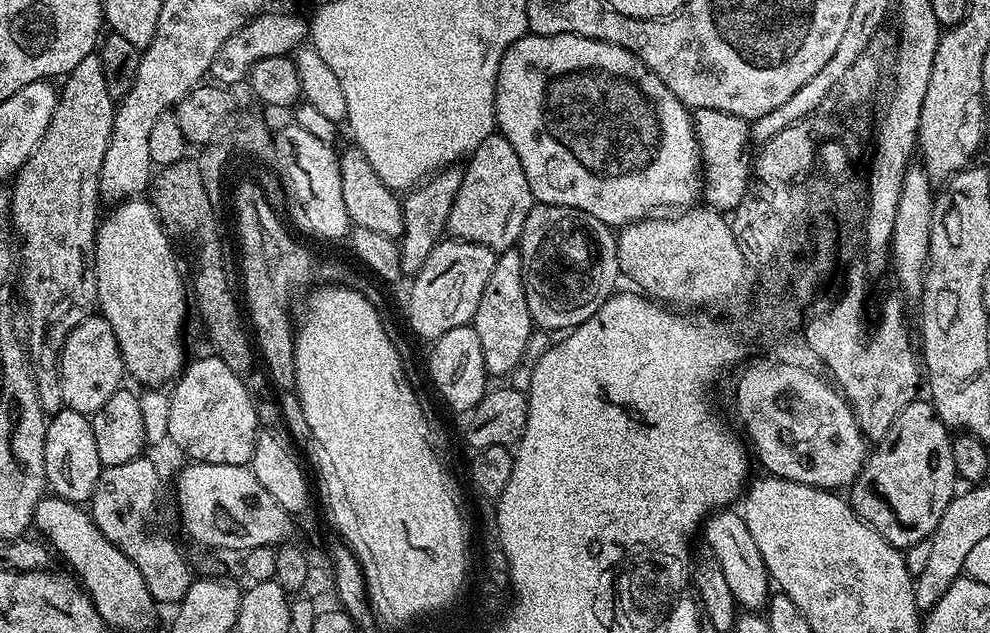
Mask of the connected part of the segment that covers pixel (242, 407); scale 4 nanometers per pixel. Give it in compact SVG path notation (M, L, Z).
M207 354L187 365L168 396L168 440L176 443L189 461L247 465L254 454L261 426L245 381L222 358Z

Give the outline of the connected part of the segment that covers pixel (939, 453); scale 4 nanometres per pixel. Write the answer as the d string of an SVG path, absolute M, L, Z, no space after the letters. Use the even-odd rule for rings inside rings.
M917 398L894 418L890 434L869 451L860 475L850 486L850 503L886 542L907 550L929 539L946 506L957 495L958 477L951 449L953 433L944 425L931 402Z

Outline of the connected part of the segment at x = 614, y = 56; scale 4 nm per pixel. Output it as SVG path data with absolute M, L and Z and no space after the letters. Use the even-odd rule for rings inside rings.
M554 34L553 36L526 35L518 38L504 51L498 66L496 79L496 127L499 135L505 136L514 146L514 154L526 170L526 182L530 182L533 197L541 204L557 204L594 214L598 222L607 224L613 230L619 230L626 224L651 217L657 210L672 210L675 204L692 206L697 203L702 192L702 165L700 148L696 144L696 132L692 129L692 118L689 109L684 107L671 90L645 66L635 54L617 44L602 42L594 38L582 38L574 34Z

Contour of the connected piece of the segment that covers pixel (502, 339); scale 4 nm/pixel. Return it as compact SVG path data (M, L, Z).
M509 250L497 255L494 270L486 281L486 290L482 290L482 298L470 326L478 334L478 342L482 342L482 358L486 362L489 377L507 377L520 365L534 325L530 318L530 306L526 306L519 251Z

